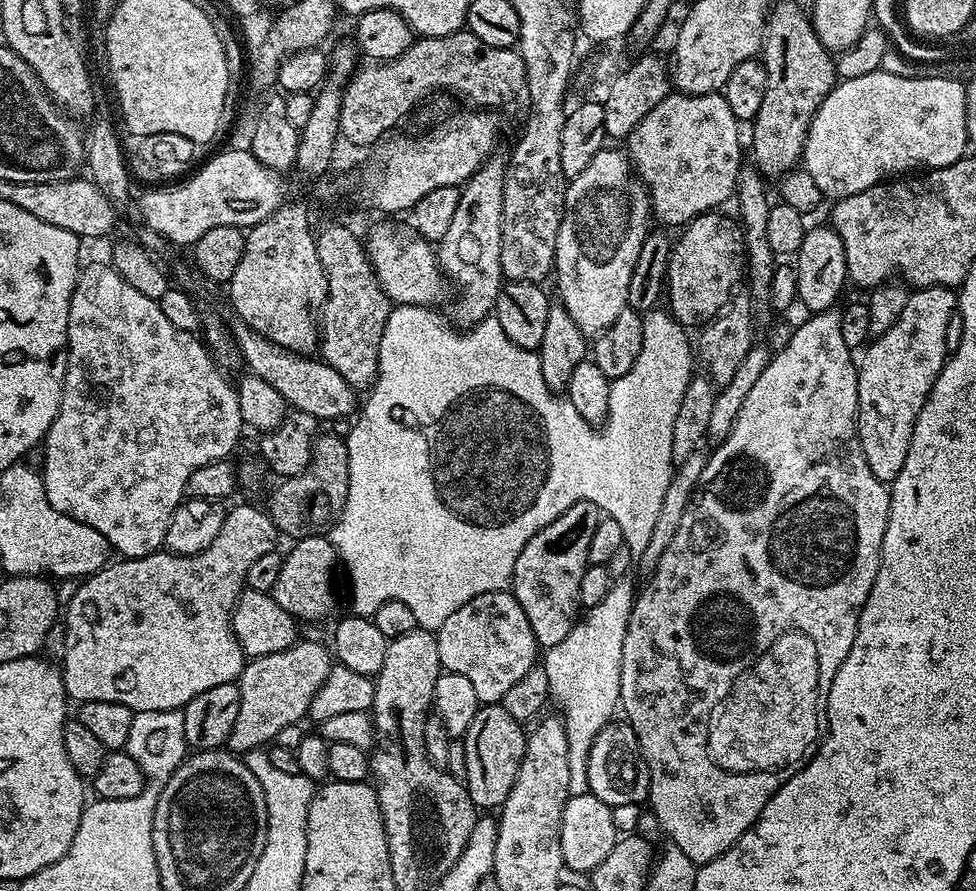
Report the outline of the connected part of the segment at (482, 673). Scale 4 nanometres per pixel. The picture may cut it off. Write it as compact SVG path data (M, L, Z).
M508 590L483 592L458 606L458 610L442 622L436 641L441 669L463 674L474 685L474 694L478 694L481 705L503 702L508 691L526 675L526 670L538 664L538 645L526 619L526 610L522 610Z

